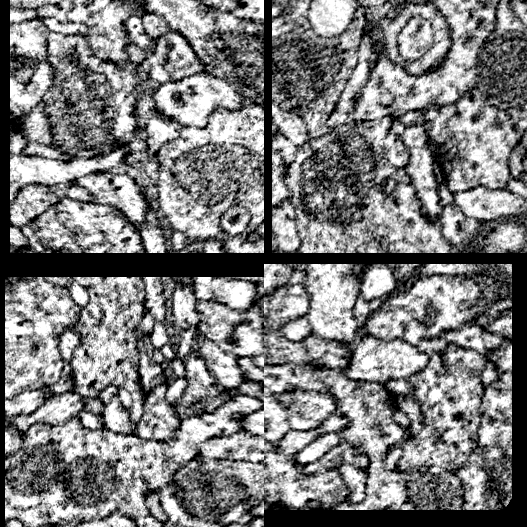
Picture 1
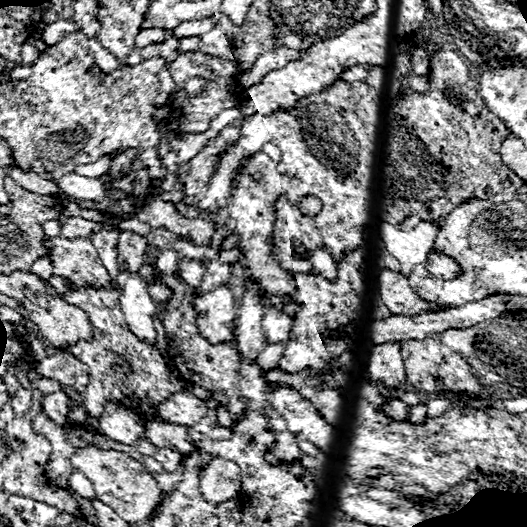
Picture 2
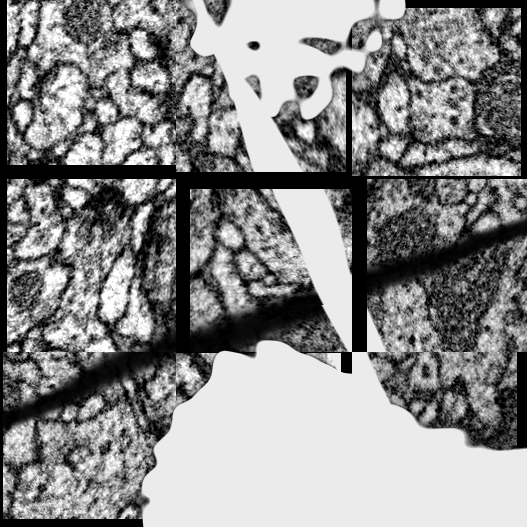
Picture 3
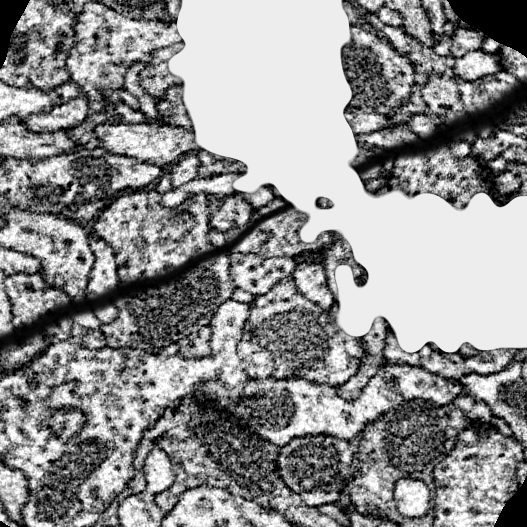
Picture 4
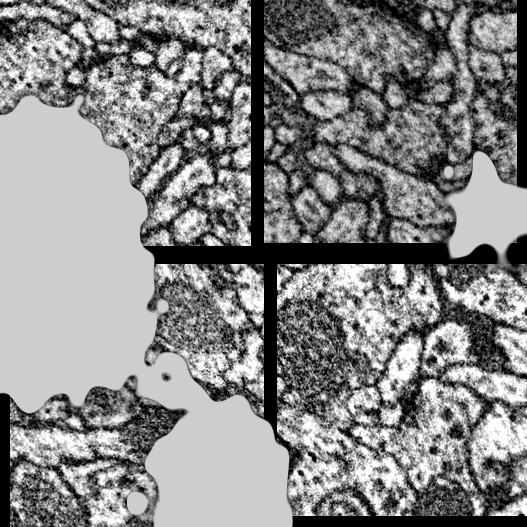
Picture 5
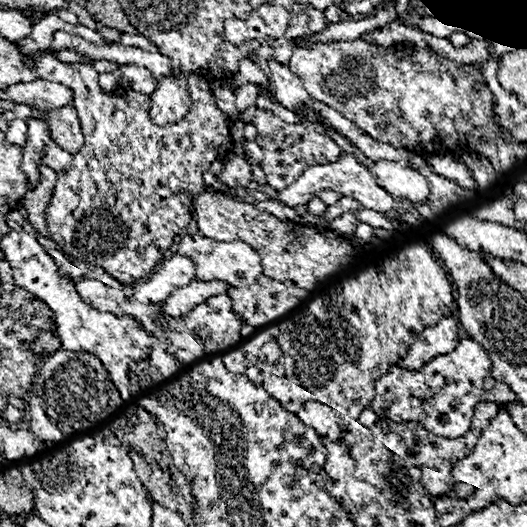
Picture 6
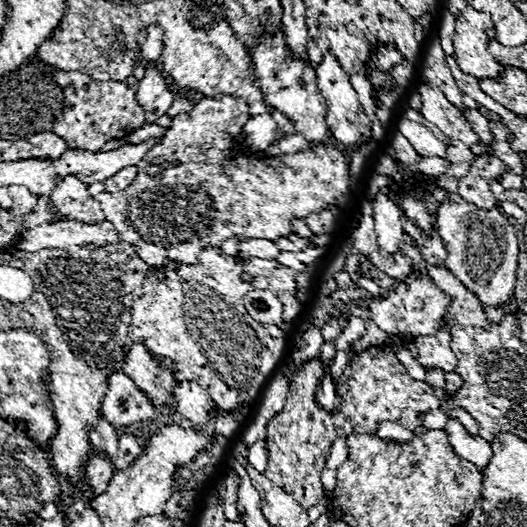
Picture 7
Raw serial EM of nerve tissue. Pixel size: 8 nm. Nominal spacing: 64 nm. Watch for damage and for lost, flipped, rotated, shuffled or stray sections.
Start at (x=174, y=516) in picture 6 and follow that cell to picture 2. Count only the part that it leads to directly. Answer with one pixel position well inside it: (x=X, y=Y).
(x=513, y=154)

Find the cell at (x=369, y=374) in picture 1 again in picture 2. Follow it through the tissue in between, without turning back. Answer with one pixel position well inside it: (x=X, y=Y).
(x=285, y=449)

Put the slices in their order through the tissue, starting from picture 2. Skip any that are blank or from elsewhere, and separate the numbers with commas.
2, 3, 7, 1, 5, 4, 6

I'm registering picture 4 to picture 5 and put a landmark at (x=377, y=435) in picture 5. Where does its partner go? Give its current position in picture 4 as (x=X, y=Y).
(x=78, y=330)

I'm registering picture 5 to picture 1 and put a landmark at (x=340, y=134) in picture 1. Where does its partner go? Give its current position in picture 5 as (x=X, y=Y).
(x=300, y=393)

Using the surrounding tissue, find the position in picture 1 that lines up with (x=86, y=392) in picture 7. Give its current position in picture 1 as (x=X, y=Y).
(x=199, y=30)

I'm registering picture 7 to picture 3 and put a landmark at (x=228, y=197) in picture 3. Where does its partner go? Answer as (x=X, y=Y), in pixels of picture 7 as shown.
(x=338, y=170)

